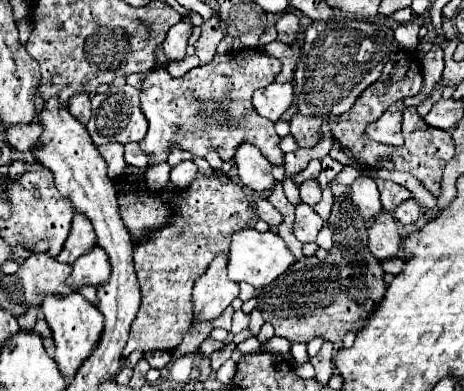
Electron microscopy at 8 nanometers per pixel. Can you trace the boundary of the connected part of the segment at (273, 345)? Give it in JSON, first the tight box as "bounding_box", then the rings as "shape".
{"bounding_box":[265,336,291,357],"shape":[[[274,336],[265,343],[265,349],[270,353],[280,354],[284,357],[290,351],[291,344],[287,339]]]}

